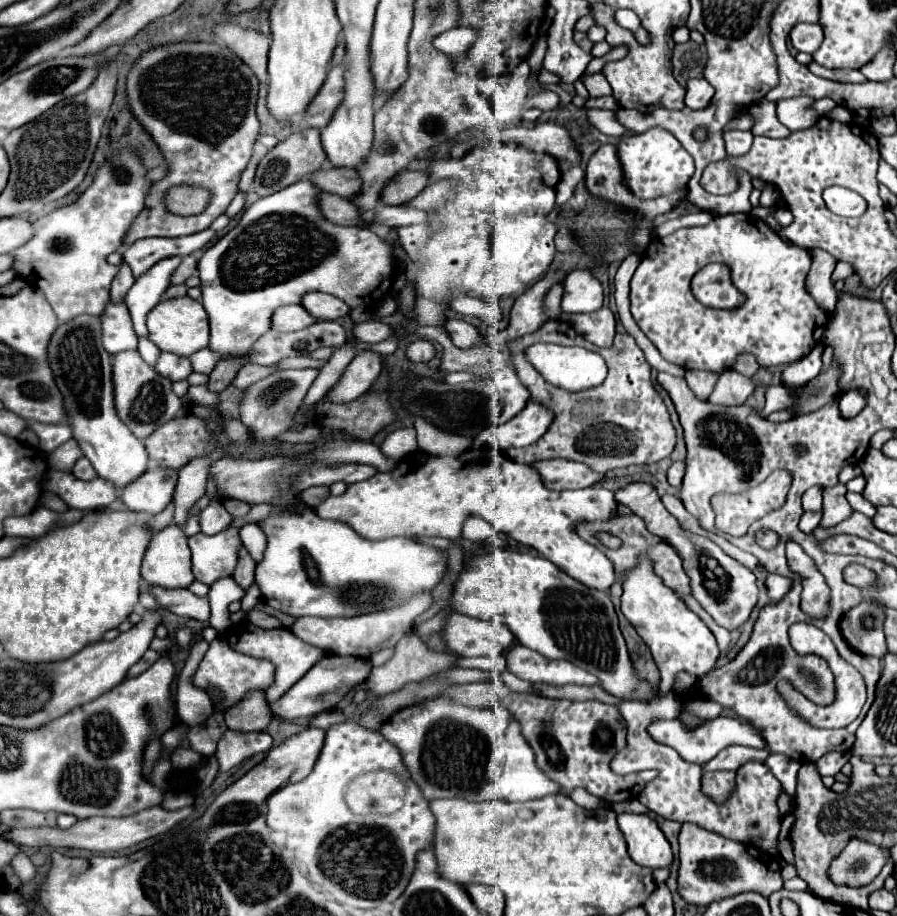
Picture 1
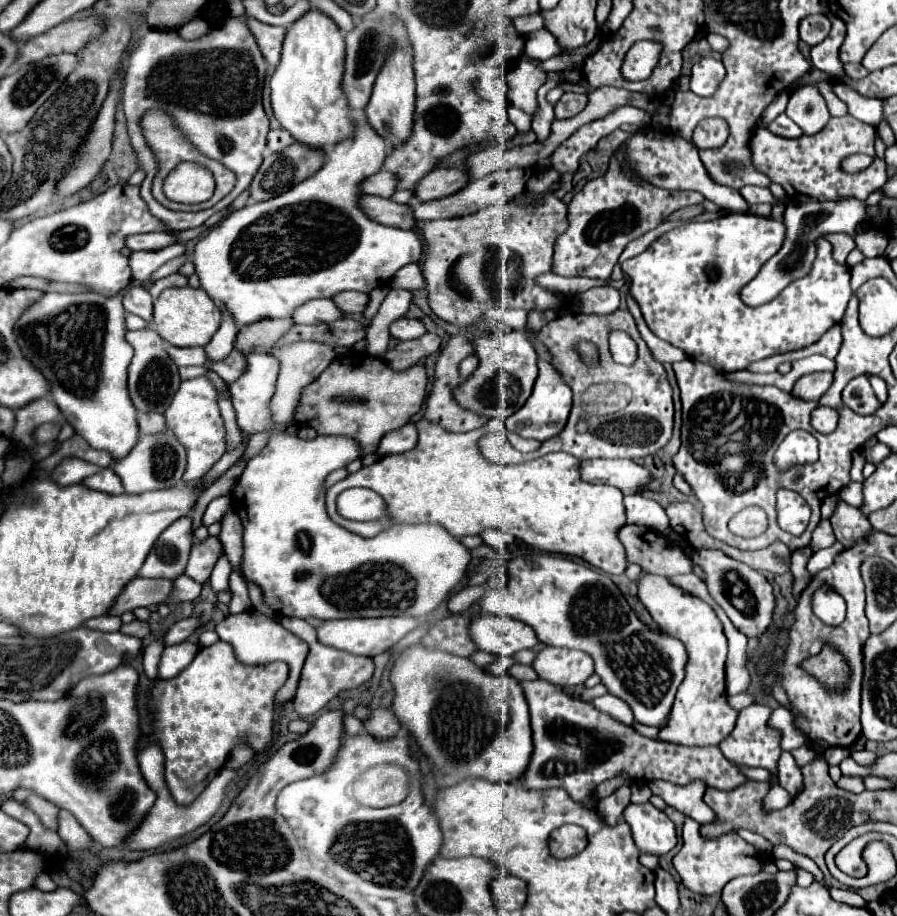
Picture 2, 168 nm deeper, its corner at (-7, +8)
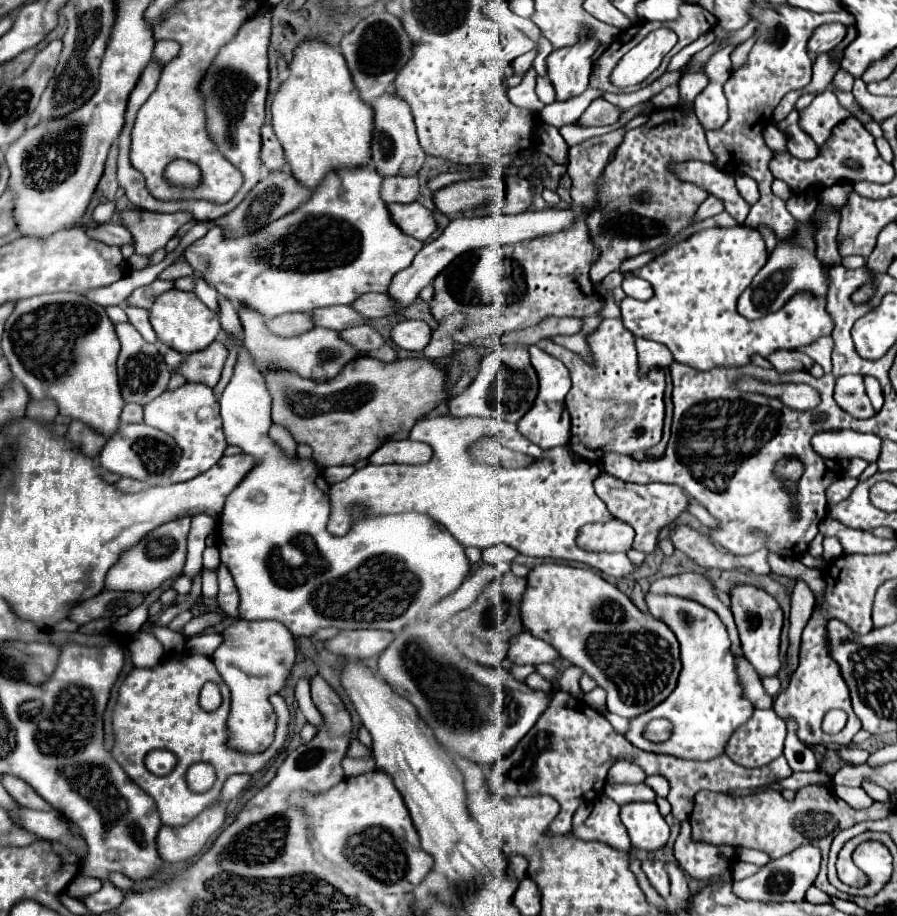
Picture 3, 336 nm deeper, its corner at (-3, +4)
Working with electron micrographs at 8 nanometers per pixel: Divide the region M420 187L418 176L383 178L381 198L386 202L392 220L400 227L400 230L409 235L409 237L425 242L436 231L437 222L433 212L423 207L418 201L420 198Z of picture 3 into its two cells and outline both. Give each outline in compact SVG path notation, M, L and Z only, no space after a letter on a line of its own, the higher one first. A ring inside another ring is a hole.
M418 176L383 178L381 198L386 204L415 203L420 198L420 187Z
M419 201L415 203L387 204L394 223L406 235L425 242L436 231L437 222L433 212L423 207Z

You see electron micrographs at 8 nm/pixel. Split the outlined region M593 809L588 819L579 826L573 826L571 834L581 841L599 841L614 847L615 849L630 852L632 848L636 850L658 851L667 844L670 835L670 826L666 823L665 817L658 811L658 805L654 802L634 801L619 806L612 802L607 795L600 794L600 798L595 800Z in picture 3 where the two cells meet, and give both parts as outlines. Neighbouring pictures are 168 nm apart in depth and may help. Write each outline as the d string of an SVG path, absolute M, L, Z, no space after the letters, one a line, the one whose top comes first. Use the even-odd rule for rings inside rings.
M603 794L592 804L588 819L582 825L573 826L570 833L581 841L599 841L630 852L631 841L619 817L620 806Z
M634 801L620 806L621 823L636 850L658 851L667 844L670 826L654 802Z

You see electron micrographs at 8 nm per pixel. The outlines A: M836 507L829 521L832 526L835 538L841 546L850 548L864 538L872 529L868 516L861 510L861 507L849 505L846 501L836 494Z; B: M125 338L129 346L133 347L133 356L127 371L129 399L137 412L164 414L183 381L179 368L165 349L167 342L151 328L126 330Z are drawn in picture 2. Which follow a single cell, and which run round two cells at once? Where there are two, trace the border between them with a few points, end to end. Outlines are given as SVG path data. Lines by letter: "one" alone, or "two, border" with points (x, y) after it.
A: one
B: one

